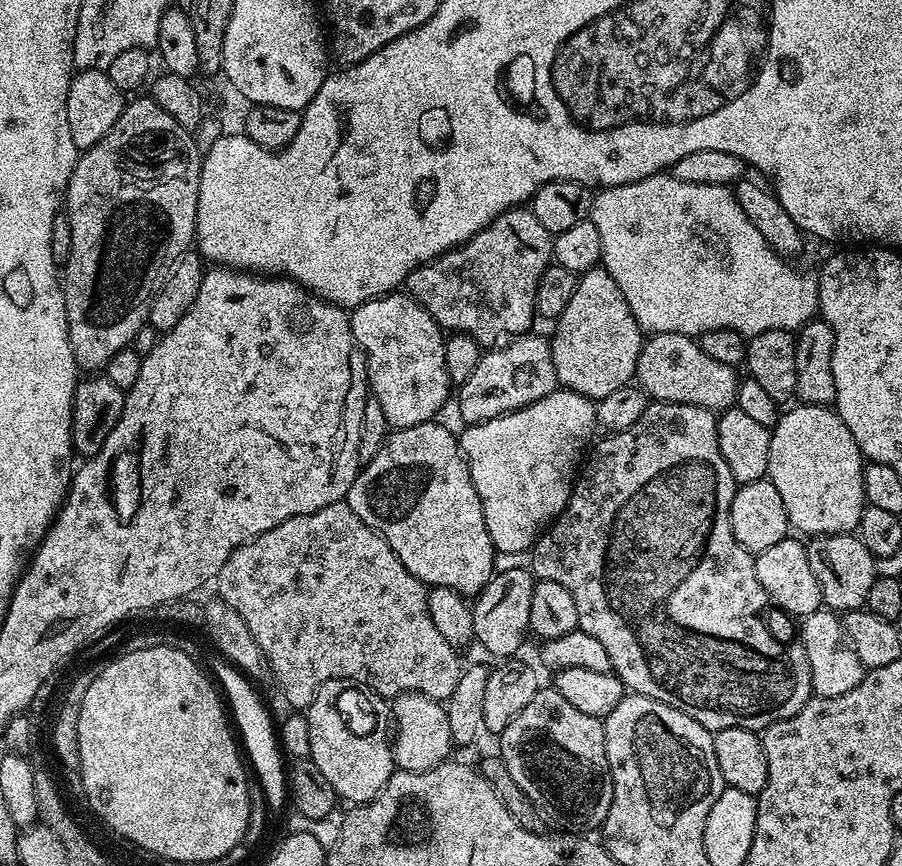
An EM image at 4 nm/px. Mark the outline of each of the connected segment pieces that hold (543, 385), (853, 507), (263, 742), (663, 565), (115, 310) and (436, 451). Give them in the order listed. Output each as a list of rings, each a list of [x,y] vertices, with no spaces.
[[[513,336],[499,346],[492,346],[481,355],[478,367],[464,384],[459,385],[460,416],[465,425],[486,422],[507,412],[530,406],[546,394],[557,391],[552,345],[540,336]]]
[[[797,403],[788,413],[781,415],[770,431],[770,462],[767,480],[778,490],[782,506],[786,506],[789,525],[805,537],[833,536],[834,534],[855,533],[860,526],[864,499],[865,458],[860,452],[854,434],[846,430],[846,422],[831,407],[819,404]]]
[[[218,656],[214,658],[212,670],[215,675],[213,674],[213,677],[217,685],[221,688],[231,719],[235,724],[245,757],[250,767],[253,768],[259,776],[259,781],[262,783],[264,797],[268,803],[269,809],[276,812],[288,798],[286,764],[282,762],[284,754],[279,745],[279,735],[276,724],[275,722],[273,724],[265,704],[250,684],[252,683],[251,679],[227,660]]]
[[[652,402],[629,428],[605,435],[605,440],[597,439],[575,477],[568,505],[537,536],[530,549],[530,571],[533,577],[536,580],[553,580],[558,582],[558,586],[566,586],[566,590],[570,590],[574,606],[578,609],[579,631],[590,634],[590,638],[595,638],[606,650],[612,671],[623,682],[625,689],[629,693],[654,698],[682,710],[713,734],[730,726],[766,729],[774,722],[796,716],[798,710],[802,710],[802,706],[806,706],[814,696],[810,682],[810,662],[793,621],[768,597],[766,590],[762,590],[753,553],[745,550],[734,538],[734,530],[730,526],[730,502],[734,502],[738,485],[730,474],[730,466],[726,466],[726,458],[722,458],[718,450],[717,419],[717,413],[697,404]]]
[[[140,95],[132,98],[137,98],[137,100],[129,99],[125,103],[118,122],[114,122],[114,126],[110,130],[110,134],[106,134],[106,138],[102,138],[94,146],[83,149],[77,155],[76,165],[68,179],[66,212],[70,222],[70,230],[72,231],[72,249],[62,268],[62,287],[66,310],[68,311],[70,346],[76,359],[77,369],[80,370],[107,369],[110,358],[114,358],[114,354],[118,350],[131,345],[134,334],[138,334],[138,330],[147,321],[152,299],[158,294],[162,282],[166,282],[166,274],[170,274],[170,266],[174,266],[174,262],[181,254],[193,247],[196,239],[196,215],[198,214],[198,186],[200,185],[202,148],[199,148],[192,141],[193,133],[189,129],[178,126],[178,122],[174,122],[174,118],[170,118],[170,114],[166,114],[166,110],[162,110],[162,106],[158,106],[158,102],[152,100],[151,95]]]
[[[441,422],[415,424],[393,431],[369,464],[357,471],[346,503],[366,526],[380,533],[398,554],[402,566],[425,586],[446,586],[472,598],[479,594],[494,575],[496,547],[486,530],[486,518],[478,490],[470,478],[468,464],[460,451],[457,433]]]

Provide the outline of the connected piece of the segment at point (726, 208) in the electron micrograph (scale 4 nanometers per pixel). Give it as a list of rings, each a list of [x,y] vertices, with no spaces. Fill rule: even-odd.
[[[661,174],[599,191],[593,195],[590,218],[602,234],[602,266],[618,282],[641,333],[673,332],[698,338],[703,332],[726,328],[751,338],[771,328],[799,330],[817,315],[817,273],[799,272],[795,263],[776,253],[750,222],[731,187],[682,182]]]

